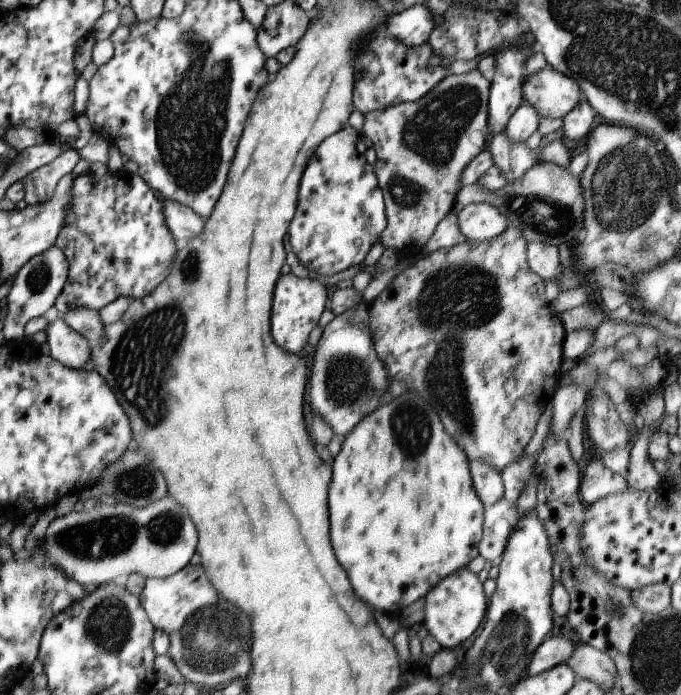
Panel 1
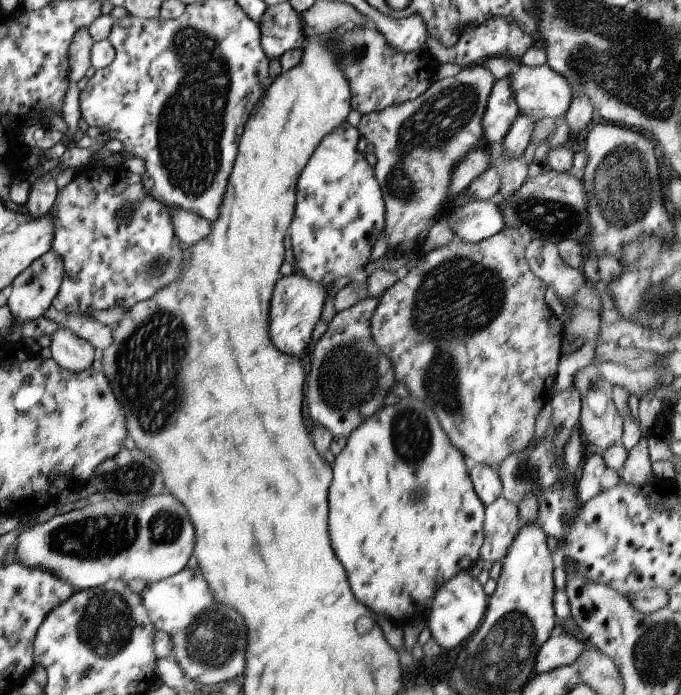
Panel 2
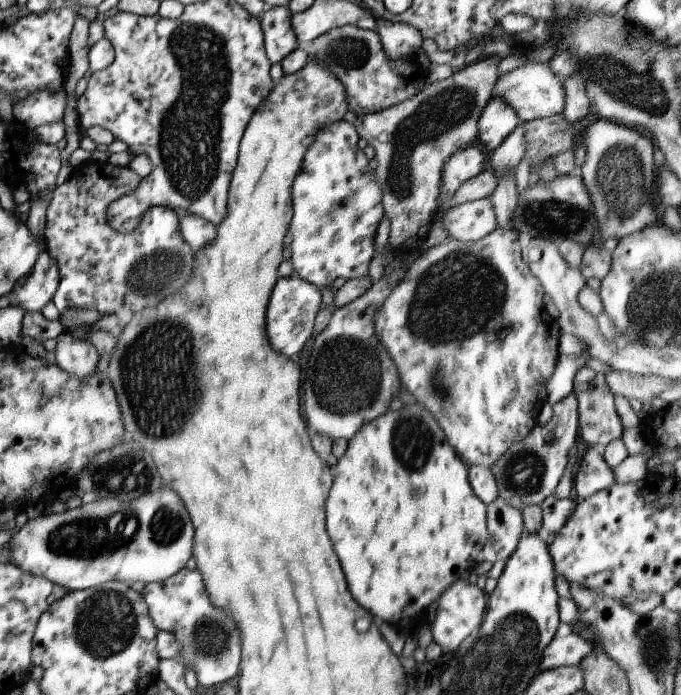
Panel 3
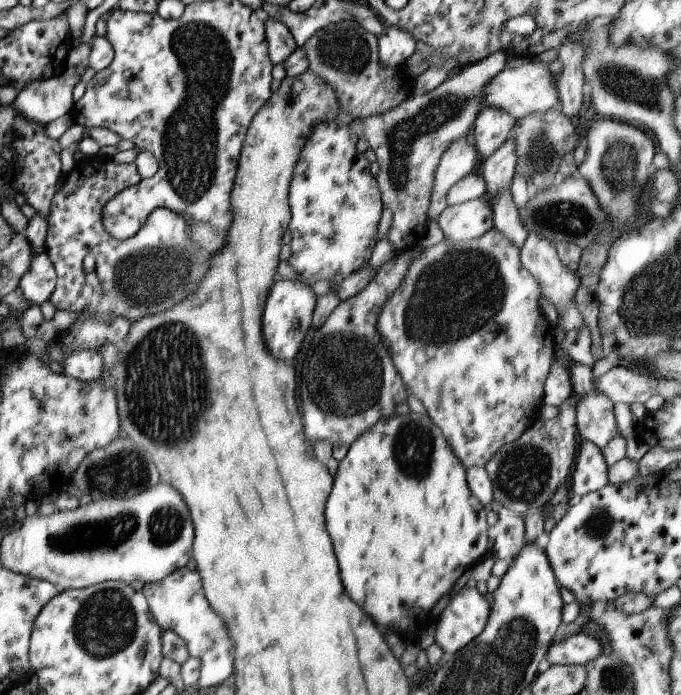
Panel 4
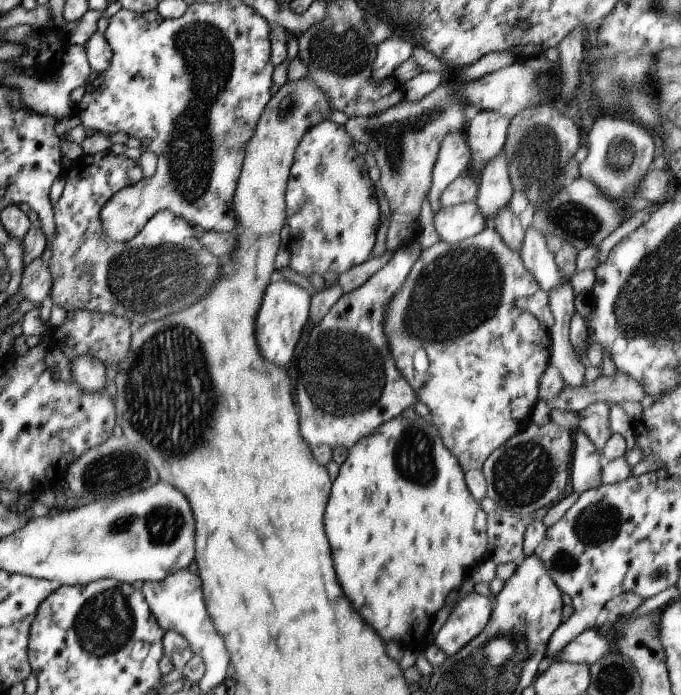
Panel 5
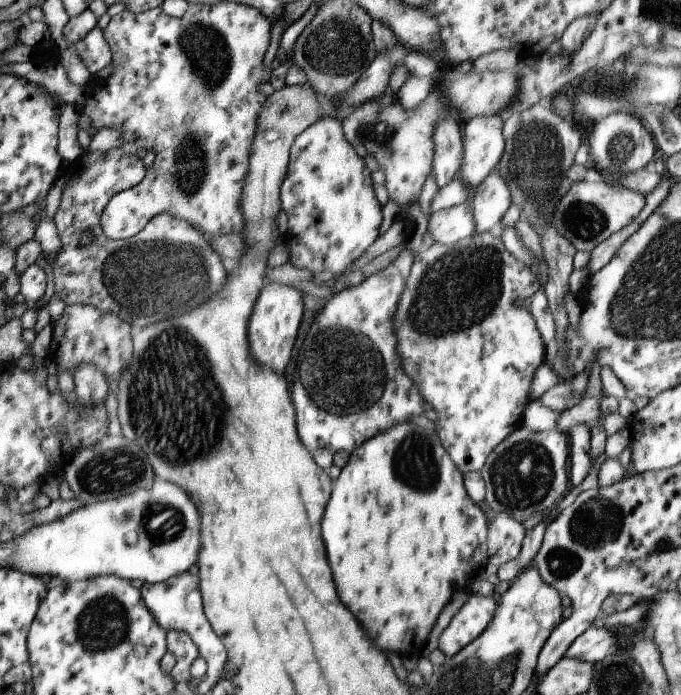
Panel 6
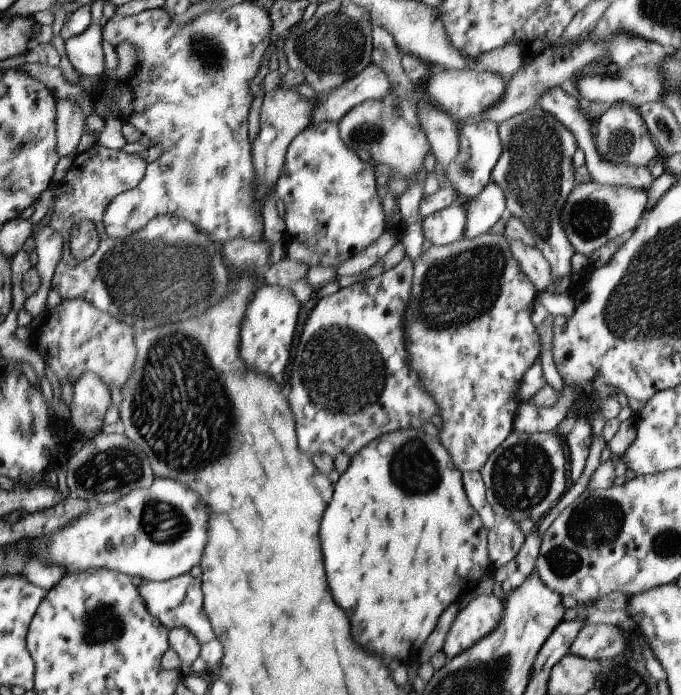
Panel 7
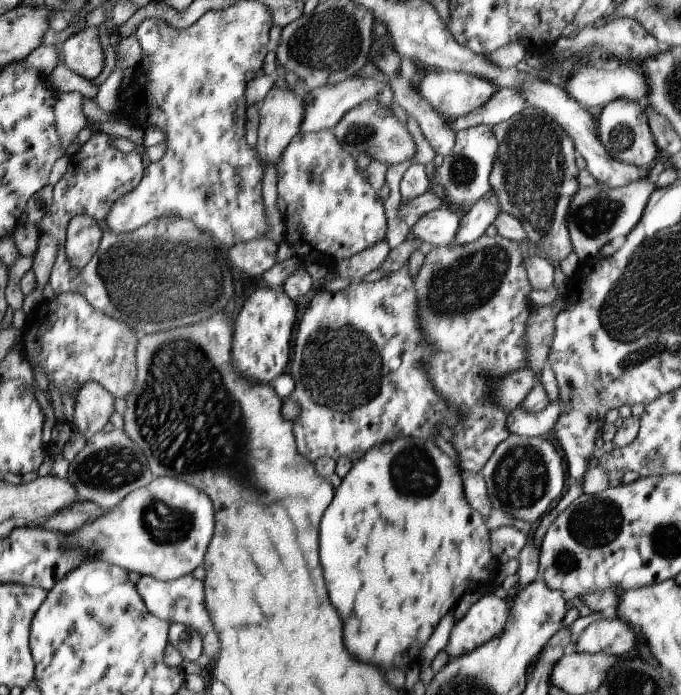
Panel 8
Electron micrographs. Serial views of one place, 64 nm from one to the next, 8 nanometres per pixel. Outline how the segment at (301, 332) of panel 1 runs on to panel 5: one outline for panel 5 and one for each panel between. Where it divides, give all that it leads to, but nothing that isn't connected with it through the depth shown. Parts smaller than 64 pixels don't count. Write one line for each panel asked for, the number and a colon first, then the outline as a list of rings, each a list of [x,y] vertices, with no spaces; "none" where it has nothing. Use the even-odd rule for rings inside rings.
2: [[[291,274],[283,276],[277,280],[273,294],[271,294],[271,304],[269,304],[269,338],[271,344],[285,354],[297,356],[301,354],[303,348],[311,342],[311,330],[319,322],[321,316],[321,306],[323,300],[327,298],[323,286],[319,286],[313,280],[307,280],[301,274]]]
3: [[[291,274],[289,278],[279,278],[271,290],[265,310],[265,334],[271,348],[285,358],[297,354],[303,348],[303,344],[311,338],[313,318],[319,306],[321,306],[321,294],[315,284],[299,278],[297,274]]]
4: [[[277,278],[277,282],[269,288],[267,300],[263,306],[263,316],[261,316],[261,336],[263,336],[263,344],[267,352],[273,358],[291,360],[297,354],[299,344],[311,326],[311,312],[315,306],[315,298],[317,296],[309,288],[309,284],[301,280],[289,282],[289,280]]]
5: [[[279,278],[277,282],[271,282],[265,288],[257,316],[255,316],[255,340],[261,356],[267,362],[273,362],[277,366],[289,364],[297,338],[309,320],[309,300],[311,296],[303,288],[283,278]]]

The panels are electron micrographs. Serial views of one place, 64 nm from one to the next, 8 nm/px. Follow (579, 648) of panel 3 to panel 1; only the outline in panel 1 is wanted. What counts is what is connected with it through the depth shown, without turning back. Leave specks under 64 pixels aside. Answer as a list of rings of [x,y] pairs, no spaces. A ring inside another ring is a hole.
[[[547,636],[531,656],[527,676],[537,676],[557,668],[559,664],[565,664],[573,656],[573,652],[575,644],[571,640],[565,640],[563,636]]]

